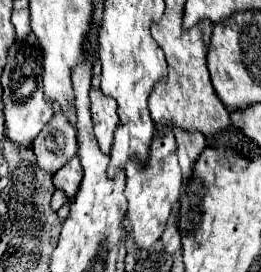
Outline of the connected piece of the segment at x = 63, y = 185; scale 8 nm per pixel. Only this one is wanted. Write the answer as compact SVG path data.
M71 158L63 168L59 168L59 172L55 172L53 176L53 184L55 188L61 188L67 198L73 198L75 192L79 190L79 182L81 182L81 164L79 158Z

